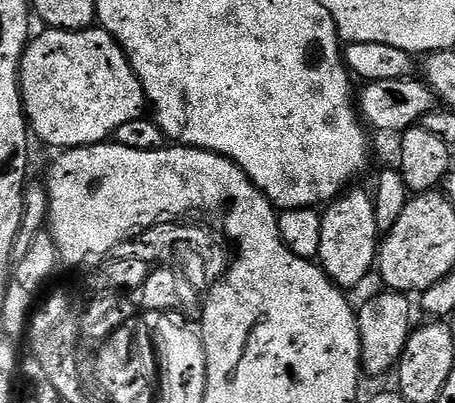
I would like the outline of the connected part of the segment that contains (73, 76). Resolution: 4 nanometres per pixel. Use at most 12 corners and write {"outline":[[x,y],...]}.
{"outline":[[47,28],[19,71],[38,143],[110,141],[144,115],[105,29]]}

